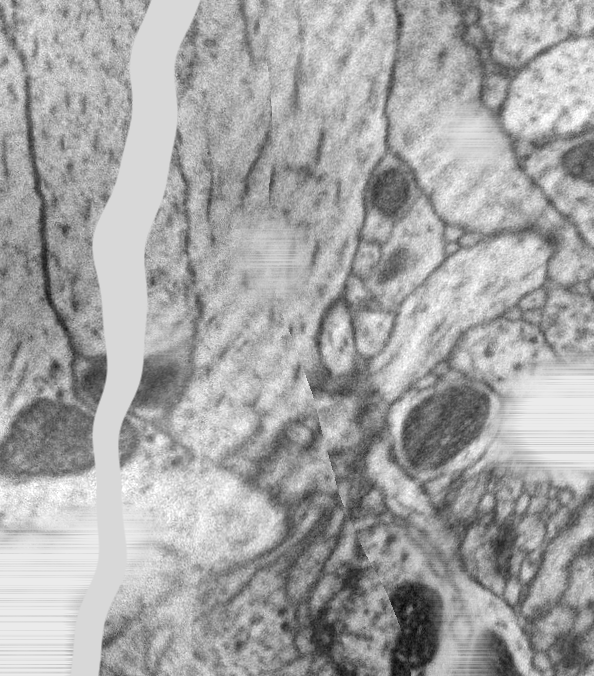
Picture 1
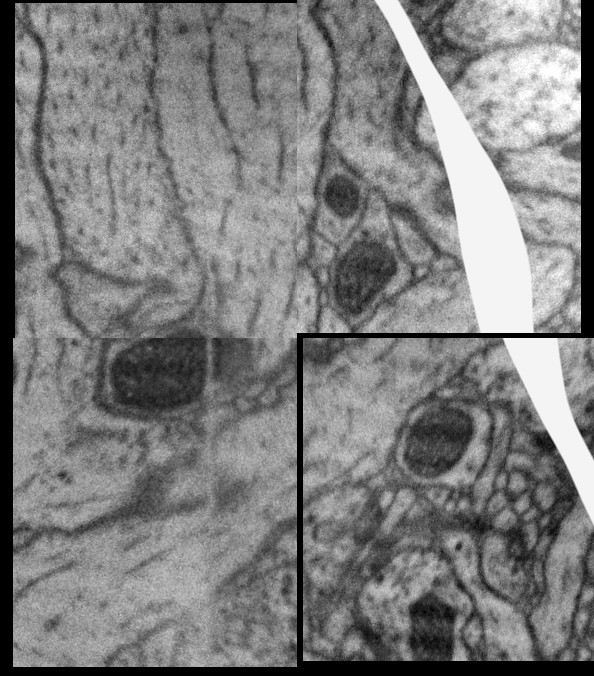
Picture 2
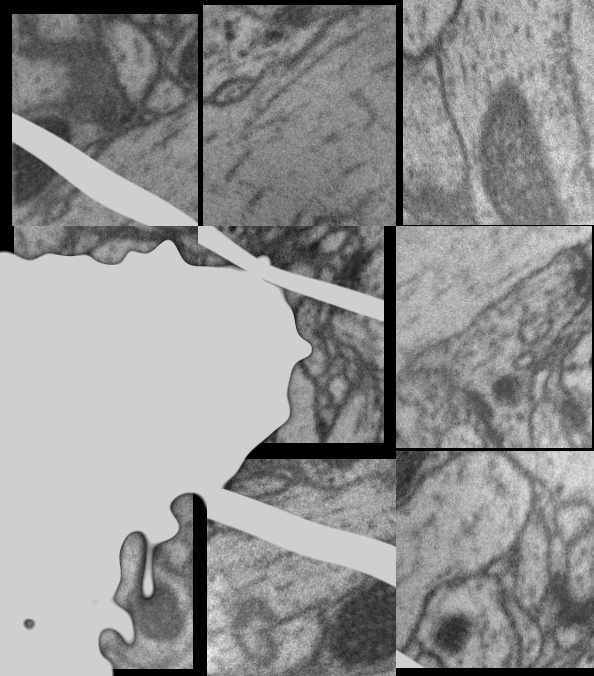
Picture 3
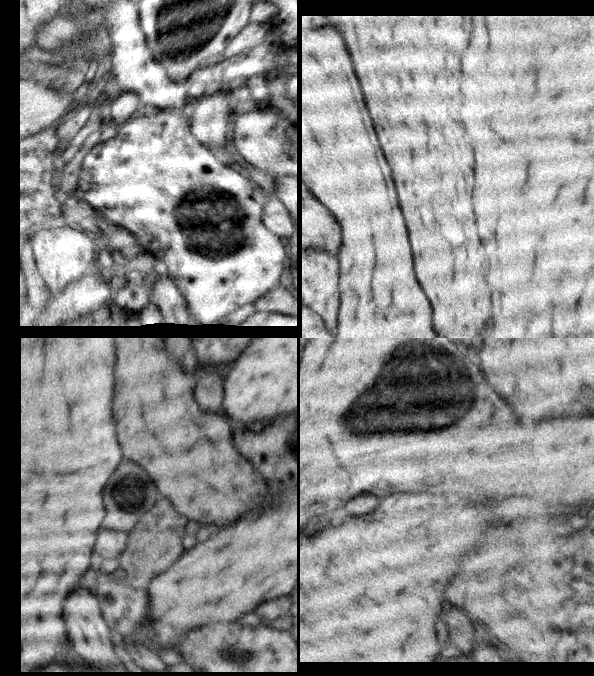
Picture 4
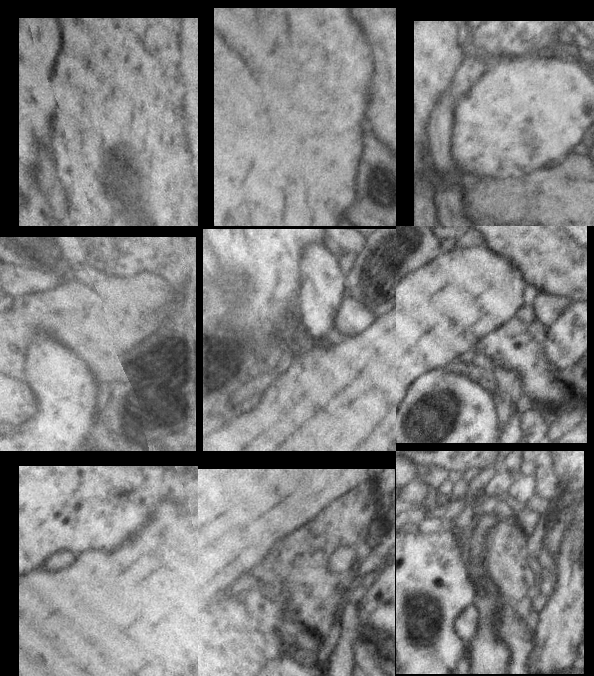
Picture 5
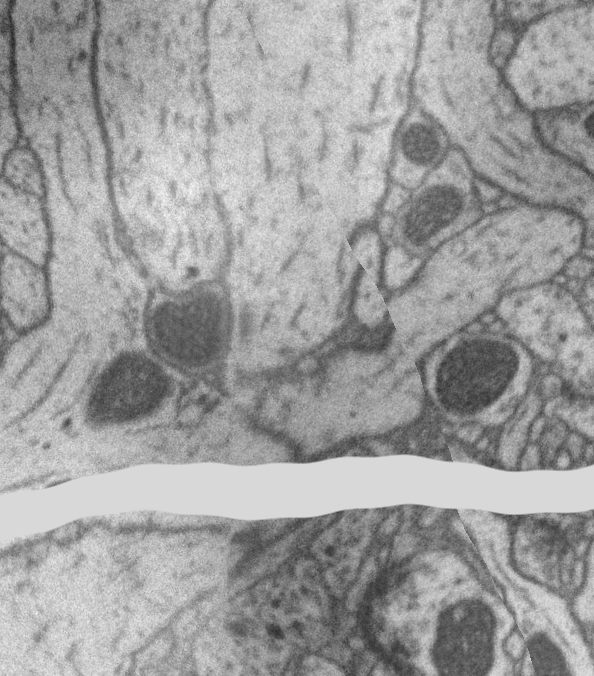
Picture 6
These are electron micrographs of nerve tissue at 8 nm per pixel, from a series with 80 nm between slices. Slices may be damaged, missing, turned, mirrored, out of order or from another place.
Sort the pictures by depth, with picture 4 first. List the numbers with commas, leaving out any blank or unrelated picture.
4, 1, 6, 2, 5, 3

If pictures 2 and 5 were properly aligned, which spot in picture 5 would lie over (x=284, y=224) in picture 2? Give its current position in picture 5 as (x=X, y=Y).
(x=297, y=215)

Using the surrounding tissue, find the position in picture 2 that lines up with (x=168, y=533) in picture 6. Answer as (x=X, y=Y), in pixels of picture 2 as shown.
(x=134, y=534)

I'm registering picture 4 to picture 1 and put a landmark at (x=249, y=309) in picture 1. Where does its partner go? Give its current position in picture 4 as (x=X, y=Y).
(x=541, y=251)

